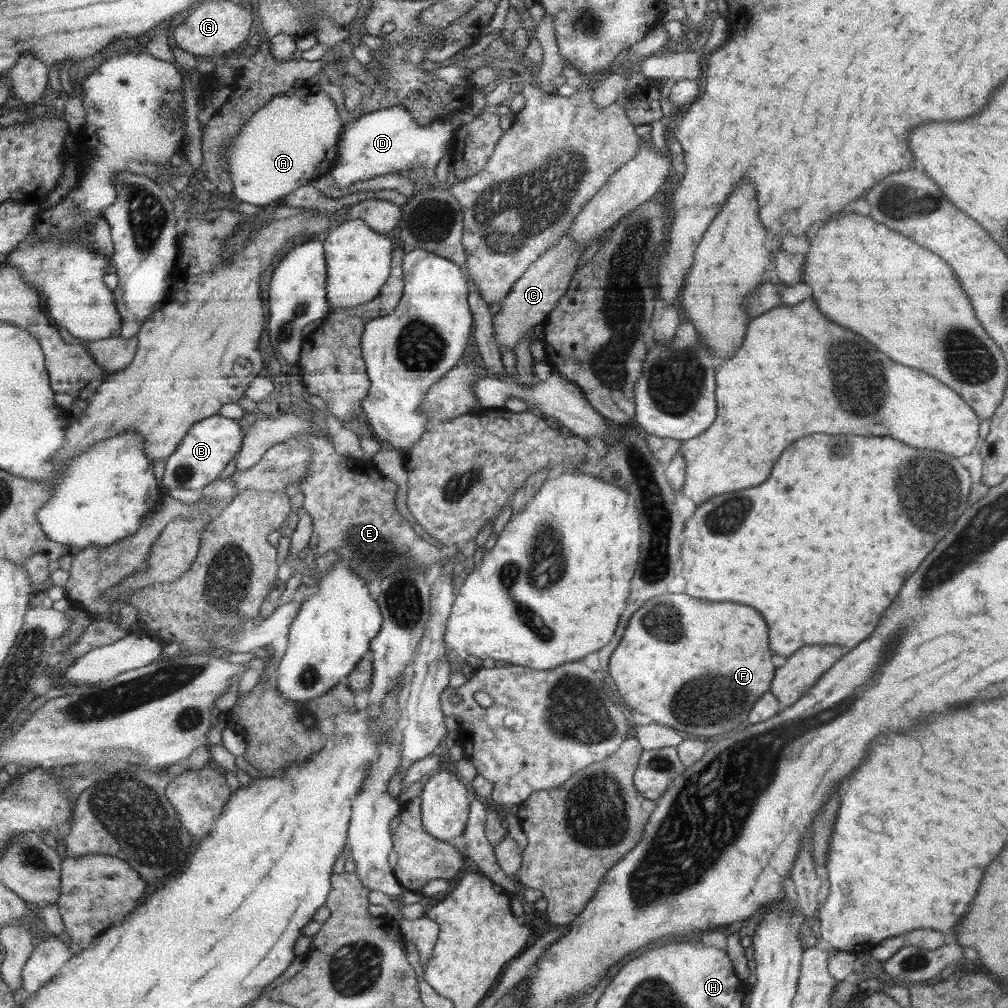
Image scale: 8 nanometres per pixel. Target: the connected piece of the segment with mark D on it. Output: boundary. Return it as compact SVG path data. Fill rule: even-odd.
M402 105L384 107L352 118L343 125L336 144L336 162L330 170L334 185L340 189L386 173L407 174L416 167L425 168L431 174L448 150L454 134L450 116L436 119L430 125L418 125Z

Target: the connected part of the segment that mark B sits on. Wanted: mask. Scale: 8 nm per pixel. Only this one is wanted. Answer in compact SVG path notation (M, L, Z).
M219 414L192 423L188 433L182 437L182 441L176 446L174 453L165 460L162 486L169 490L174 488L204 490L206 486L220 477L228 462L238 456L243 438L242 427L238 421Z

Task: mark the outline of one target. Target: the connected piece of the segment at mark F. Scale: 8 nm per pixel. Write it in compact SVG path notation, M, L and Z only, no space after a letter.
M662 594L648 600L630 618L618 648L610 657L609 674L624 700L638 712L650 716L656 724L688 734L694 734L696 726L710 726L731 734L746 722L752 704L770 690L774 664L770 662L768 626L750 606L706 602L690 598L688 594Z

